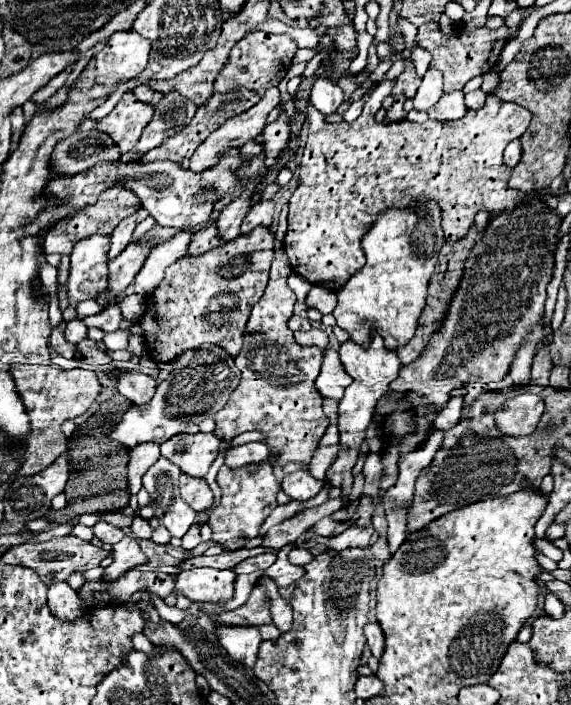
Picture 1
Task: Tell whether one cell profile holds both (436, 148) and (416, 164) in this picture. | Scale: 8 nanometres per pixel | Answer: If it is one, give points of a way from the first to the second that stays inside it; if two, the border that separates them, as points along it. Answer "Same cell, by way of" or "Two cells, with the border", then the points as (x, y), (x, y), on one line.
Same cell, by way of (432, 164)

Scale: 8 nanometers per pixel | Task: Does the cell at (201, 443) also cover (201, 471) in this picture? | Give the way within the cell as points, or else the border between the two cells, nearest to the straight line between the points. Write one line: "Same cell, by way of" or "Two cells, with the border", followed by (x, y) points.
Same cell, by way of (202, 457)

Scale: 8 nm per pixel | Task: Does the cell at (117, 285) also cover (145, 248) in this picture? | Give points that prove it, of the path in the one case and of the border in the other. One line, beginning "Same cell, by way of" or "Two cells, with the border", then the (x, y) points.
Same cell, by way of (131, 268)

